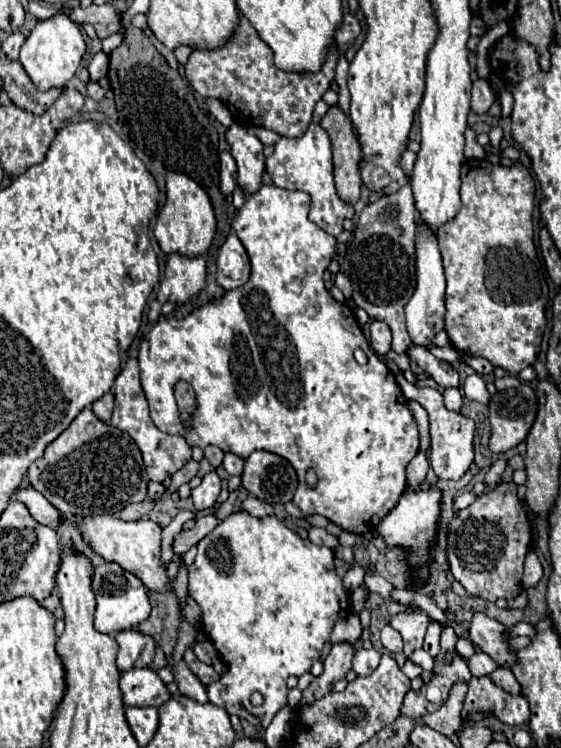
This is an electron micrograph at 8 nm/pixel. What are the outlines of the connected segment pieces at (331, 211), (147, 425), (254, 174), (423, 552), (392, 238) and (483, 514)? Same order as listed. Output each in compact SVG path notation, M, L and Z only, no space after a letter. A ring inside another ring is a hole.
M311 122L307 132L299 138L281 138L275 144L275 152L267 158L267 174L275 182L275 186L285 190L303 190L311 196L309 220L315 222L321 230L331 236L339 236L343 232L343 220L353 218L355 209L351 204L345 204L333 184L333 162L331 162L331 142L327 132Z
M127 360L125 370L115 380L113 392L115 392L115 410L113 410L111 424L117 426L119 430L125 430L137 442L139 450L143 452L143 460L145 460L145 466L147 466L149 480L163 482L169 474L175 474L191 458L191 446L183 440L183 436L171 436L167 432L161 432L153 424L153 420L149 416L147 398L143 394L141 382L139 382L137 360Z
M233 124L227 130L227 142L237 162L237 184L245 194L255 194L263 186L265 156L261 140L245 126Z
M423 484L419 490L405 492L401 496L401 500L397 502L397 506L377 526L377 532L385 538L387 544L399 544L409 550L409 564L413 568L413 576L417 576L419 580L429 578L427 564L429 564L429 548L435 540L437 518L439 518L439 510L441 510L439 498L441 498L441 492L427 484Z
M407 182L399 192L381 196L367 204L359 216L353 242L349 244L341 262L341 272L353 282L351 300L375 320L391 328L391 348L403 354L412 341L405 328L403 308L415 292L415 200L411 184Z
M501 482L493 490L481 494L469 508L459 510L449 528L447 528L447 560L451 576L473 596L479 596L487 602L495 602L497 598L513 598L521 592L521 576L523 576L523 560L531 544L531 524L529 518L517 498L515 482Z

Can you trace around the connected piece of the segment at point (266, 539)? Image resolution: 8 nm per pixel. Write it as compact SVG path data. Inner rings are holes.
M245 510L241 512L233 512L231 516L227 516L209 536L205 536L199 544L197 544L197 556L195 556L195 562L189 566L189 596L199 604L201 608L201 630L207 634L207 638L213 642L213 646L217 648L217 652L221 654L223 662L227 664L227 674L223 678L219 678L215 684L209 684L207 686L207 694L209 694L209 700L215 704L215 706L221 706L225 708L229 714L235 714L239 718L245 718L253 724L253 720L257 722L257 726L261 728L267 728L269 722L273 720L273 716L277 714L277 710L281 706L287 704L287 678L289 676L301 676L305 672L311 670L313 662L321 658L321 650L323 650L323 644L329 640L331 636L331 630L335 626L335 622L339 618L345 618L351 613L351 606L349 602L349 594L345 592L343 584L341 584L341 578L335 574L333 570L333 550L327 548L327 546L317 546L313 544L311 540L303 540L299 538L293 530L289 530L283 522L279 522L275 516L265 516L265 518L255 518L251 514L247 514ZM253 692L261 692L263 694L263 704L261 706L253 706L251 704L251 694Z

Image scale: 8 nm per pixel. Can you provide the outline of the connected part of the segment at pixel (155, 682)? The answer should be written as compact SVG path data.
M133 668L121 674L121 692L125 706L155 706L171 698L165 682L151 668Z

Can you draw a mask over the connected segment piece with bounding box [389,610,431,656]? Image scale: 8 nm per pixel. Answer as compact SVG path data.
M407 612L407 614L395 614L391 616L391 626L401 632L405 642L405 656L411 656L415 650L423 646L425 630L431 622L427 612Z

